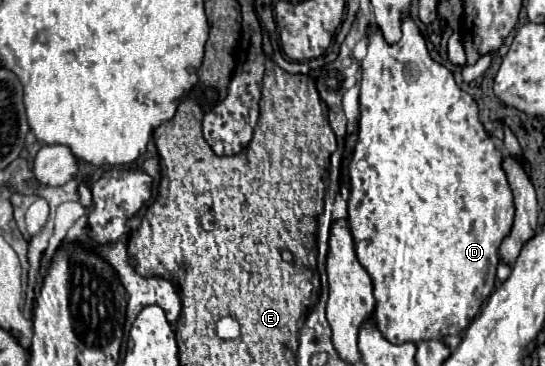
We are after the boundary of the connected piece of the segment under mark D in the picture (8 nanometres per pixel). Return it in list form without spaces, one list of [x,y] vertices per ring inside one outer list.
[[[403,16],[403,38],[395,46],[387,46],[383,36],[379,32],[373,34],[367,56],[363,58],[363,82],[361,82],[361,112],[359,112],[359,140],[353,150],[353,160],[349,164],[349,182],[351,182],[351,196],[349,196],[349,228],[355,242],[355,252],[361,262],[361,266],[369,272],[373,280],[373,296],[375,296],[375,322],[381,330],[383,338],[393,344],[405,344],[405,342],[423,342],[423,340],[443,340],[449,334],[461,334],[469,322],[479,312],[481,304],[487,300],[487,296],[495,288],[495,268],[499,264],[499,244],[509,234],[513,224],[513,194],[507,184],[505,172],[501,168],[503,154],[495,148],[495,144],[489,140],[483,124],[479,122],[479,110],[475,100],[463,92],[455,80],[453,74],[431,60],[425,38],[421,36],[417,24]]]

